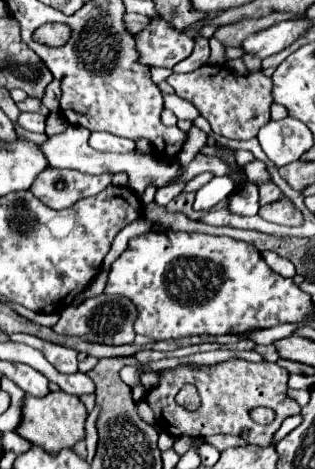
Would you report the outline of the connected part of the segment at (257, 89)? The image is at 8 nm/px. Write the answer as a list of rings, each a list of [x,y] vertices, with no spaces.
[[[204,64],[202,68],[188,74],[170,74],[166,82],[174,88],[174,92],[192,102],[200,116],[204,116],[212,132],[232,140],[250,140],[258,134],[258,130],[268,122],[268,106],[272,104],[272,80],[262,72],[250,76],[234,76],[228,64]]]

